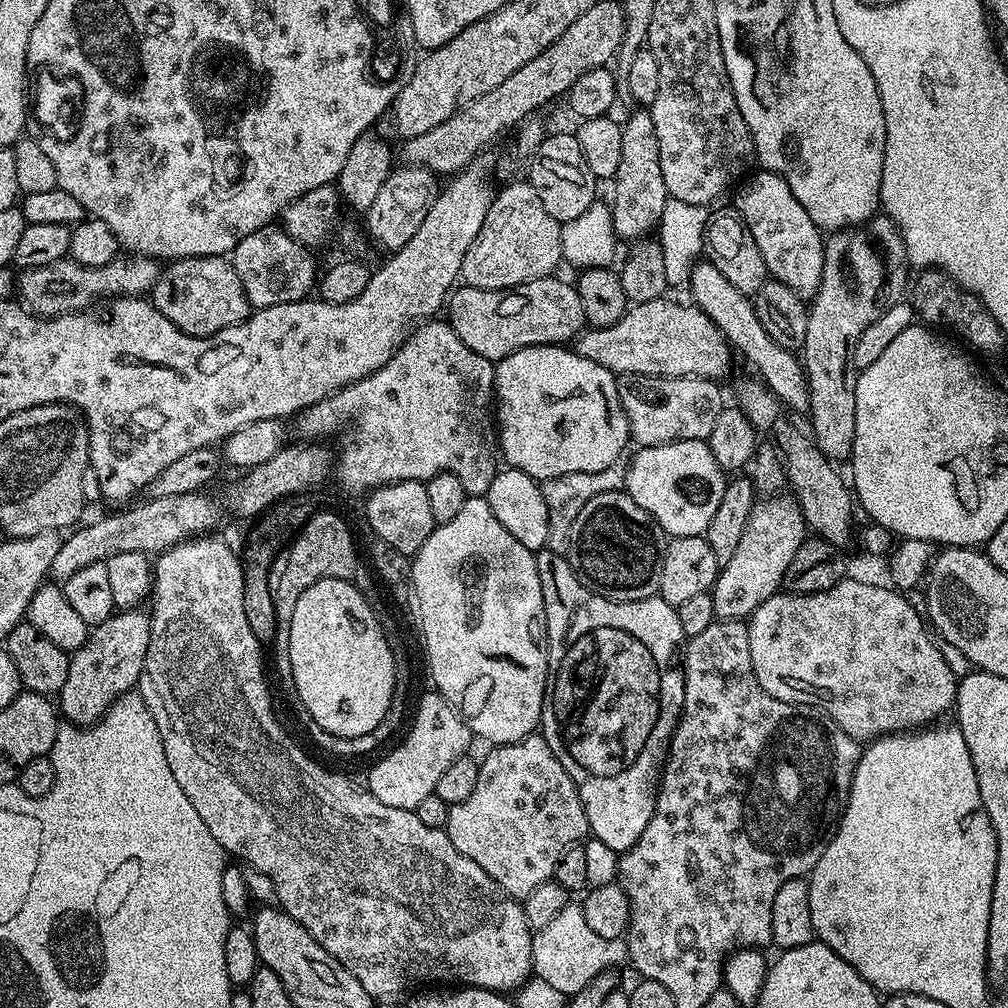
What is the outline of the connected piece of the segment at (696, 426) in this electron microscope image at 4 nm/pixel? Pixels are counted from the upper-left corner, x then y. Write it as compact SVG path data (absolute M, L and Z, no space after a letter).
M621 372L616 377L616 385L622 410L626 410L631 439L646 448L675 440L707 441L718 414L726 407L726 400L720 397L721 385L697 376L643 376Z

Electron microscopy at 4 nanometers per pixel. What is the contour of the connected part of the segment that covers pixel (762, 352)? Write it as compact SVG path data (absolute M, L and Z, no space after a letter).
M696 262L692 265L688 289L695 307L704 312L710 322L714 322L717 330L739 355L741 352L760 371L759 379L776 395L781 405L789 413L807 413L808 377L804 374L803 363L795 351L778 346L778 342L766 334L762 322L758 322L756 317L753 301L746 293L738 290L738 286L730 286L730 281L722 274L722 270L718 270L711 262Z

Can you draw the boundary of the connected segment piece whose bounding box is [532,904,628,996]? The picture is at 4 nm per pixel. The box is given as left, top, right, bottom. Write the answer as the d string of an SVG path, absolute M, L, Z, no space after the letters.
M570 904L549 925L537 929L532 939L533 973L564 995L572 995L588 985L599 973L609 971L628 957L625 939L599 938L586 925L579 905Z

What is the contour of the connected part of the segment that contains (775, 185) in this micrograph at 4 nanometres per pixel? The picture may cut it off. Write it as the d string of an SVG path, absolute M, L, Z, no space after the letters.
M763 170L754 172L735 189L735 215L744 221L750 234L754 234L754 242L758 242L758 250L762 250L769 277L790 286L790 290L802 298L811 298L822 282L825 241L822 229L813 222L810 214L806 214L802 202L794 198L790 186L786 186L786 178Z

